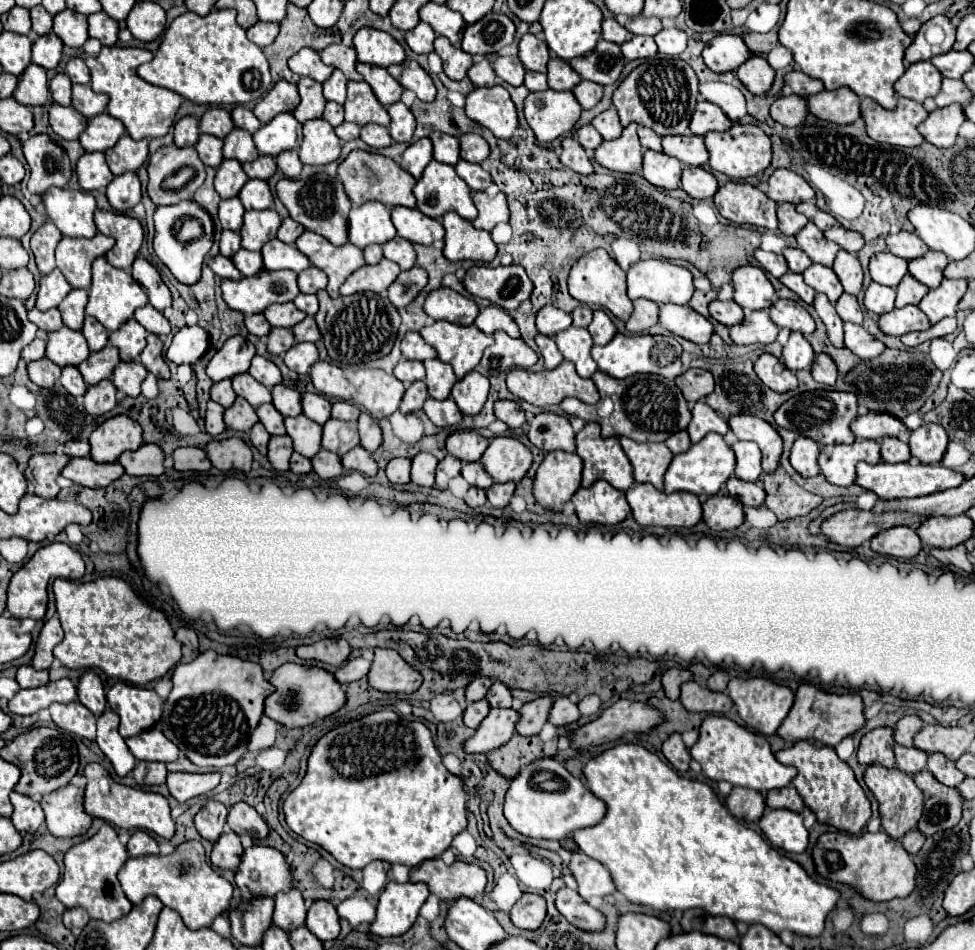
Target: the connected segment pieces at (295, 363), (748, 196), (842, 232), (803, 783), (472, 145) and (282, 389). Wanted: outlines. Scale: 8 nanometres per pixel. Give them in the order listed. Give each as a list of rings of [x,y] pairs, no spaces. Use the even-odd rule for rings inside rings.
[[[296,342],[284,356],[284,364],[298,374],[308,374],[314,362],[318,362],[318,348],[312,342]]]
[[[726,182],[714,194],[718,212],[734,224],[752,224],[778,230],[776,202],[762,190],[744,182]]]
[[[836,224],[830,230],[826,230],[824,236],[828,240],[834,240],[836,244],[840,244],[840,248],[846,252],[860,252],[864,248],[864,238],[858,232],[844,228],[842,224]]]
[[[804,740],[776,752],[776,760],[786,766],[796,766],[798,774],[792,780],[792,784],[800,792],[804,804],[816,814],[818,822],[830,824],[850,834],[858,834],[866,826],[870,818],[870,800],[862,786],[858,784],[854,770],[844,760],[838,758],[834,748]]]
[[[464,134],[460,136],[460,158],[468,162],[482,164],[490,154],[488,142],[480,134]]]
[[[278,384],[272,388],[272,404],[282,416],[298,416],[302,412],[300,404],[300,392]]]

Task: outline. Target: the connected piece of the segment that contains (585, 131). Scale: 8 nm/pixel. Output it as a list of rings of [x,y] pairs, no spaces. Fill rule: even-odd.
[[[586,124],[586,126],[578,128],[576,136],[578,136],[578,142],[580,142],[586,150],[594,150],[594,148],[598,148],[598,146],[602,144],[602,136],[600,136],[600,132],[598,132],[592,124]]]

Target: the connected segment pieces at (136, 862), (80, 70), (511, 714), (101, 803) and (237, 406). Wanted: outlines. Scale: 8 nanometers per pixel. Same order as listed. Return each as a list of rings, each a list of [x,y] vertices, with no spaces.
[[[198,840],[182,842],[168,856],[140,856],[128,858],[122,870],[118,872],[118,880],[126,898],[132,904],[140,904],[146,896],[158,896],[160,902],[172,910],[176,910],[182,922],[190,930],[208,928],[212,920],[224,914],[230,908],[232,900],[232,884],[224,880],[212,866],[208,866],[204,856],[204,846]]]
[[[72,58],[66,66],[66,74],[74,84],[90,84],[90,70],[82,58]]]
[[[492,708],[490,714],[482,720],[480,728],[472,738],[466,740],[466,752],[490,752],[498,746],[506,744],[514,730],[516,720],[520,720],[520,712],[514,708]]]
[[[88,764],[84,768],[84,776],[88,778],[88,786],[86,786],[86,794],[84,794],[84,808],[90,816],[102,818],[106,822],[110,822],[112,826],[118,828],[138,828],[138,830],[146,830],[146,832],[154,832],[162,838],[172,838],[174,836],[174,820],[170,816],[170,806],[168,800],[158,794],[158,792],[150,792],[150,790],[140,790],[140,788],[130,788],[118,782],[110,782],[110,794],[104,796],[100,794],[98,788],[98,780],[102,776],[106,776],[106,770],[100,764]]]
[[[236,398],[234,404],[230,408],[226,408],[224,412],[224,422],[228,428],[232,430],[240,430],[240,432],[248,432],[256,422],[258,416],[254,412],[254,408],[244,400],[244,398]]]

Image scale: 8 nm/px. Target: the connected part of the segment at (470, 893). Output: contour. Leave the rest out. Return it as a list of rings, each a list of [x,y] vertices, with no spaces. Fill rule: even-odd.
[[[440,858],[426,860],[424,864],[412,868],[410,880],[428,884],[432,894],[446,900],[456,900],[460,896],[474,898],[486,888],[486,872],[480,866],[458,860],[446,866]]]

